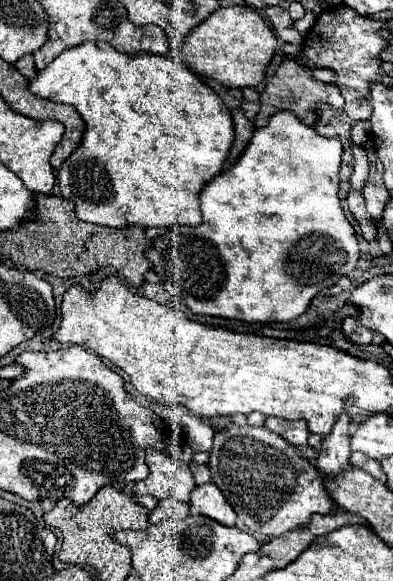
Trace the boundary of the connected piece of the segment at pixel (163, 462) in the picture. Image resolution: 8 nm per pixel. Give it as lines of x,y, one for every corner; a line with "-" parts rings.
147,449
147,467
147,479
133,483
135,495
153,495
157,499
173,497
189,503
189,493
195,489
195,481
187,463
181,463
165,451

